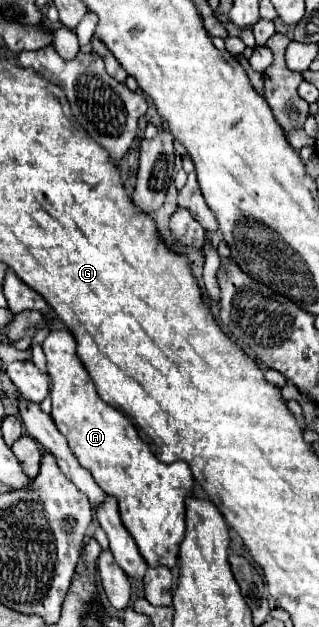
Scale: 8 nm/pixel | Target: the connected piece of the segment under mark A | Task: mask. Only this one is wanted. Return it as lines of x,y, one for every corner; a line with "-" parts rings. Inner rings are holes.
52,330
42,344
46,356
46,370
52,378
52,418
60,434
68,440
72,454
88,468
96,484
118,500
120,516
136,540
136,546
148,566
174,568
186,530
184,500
192,496
194,478
190,468
162,464
138,436
134,424
100,400
94,382
76,356
76,340
66,330

